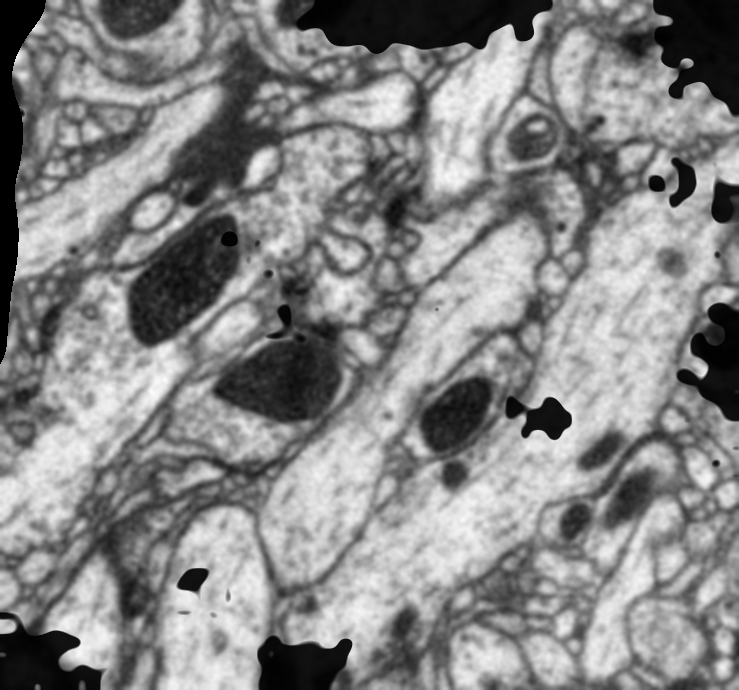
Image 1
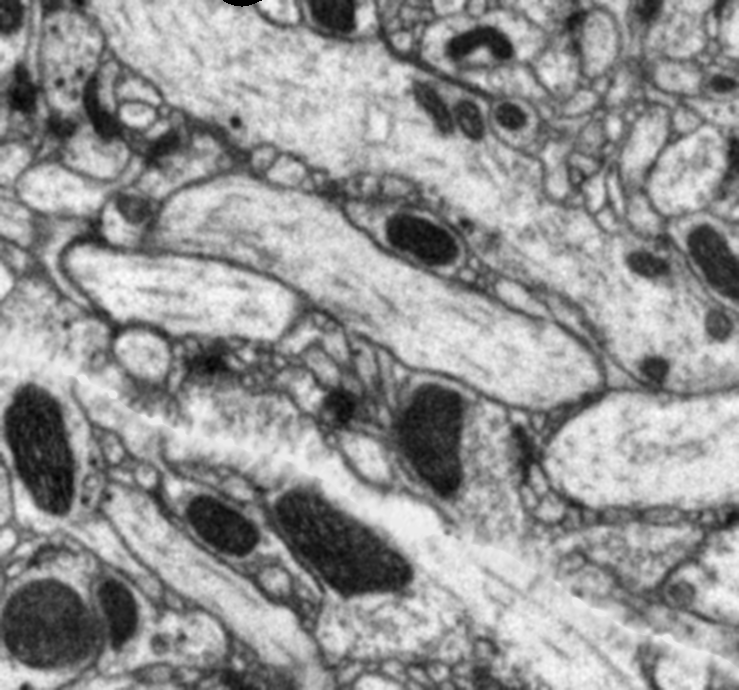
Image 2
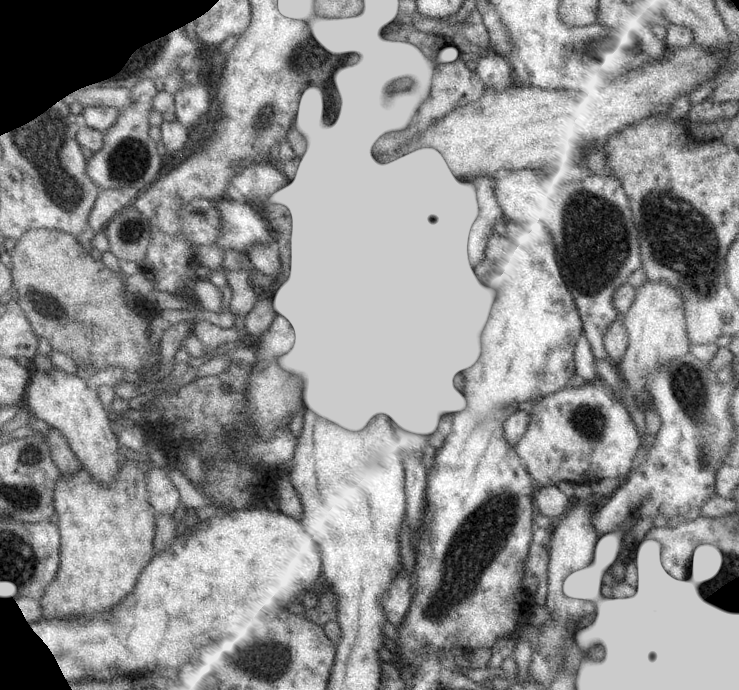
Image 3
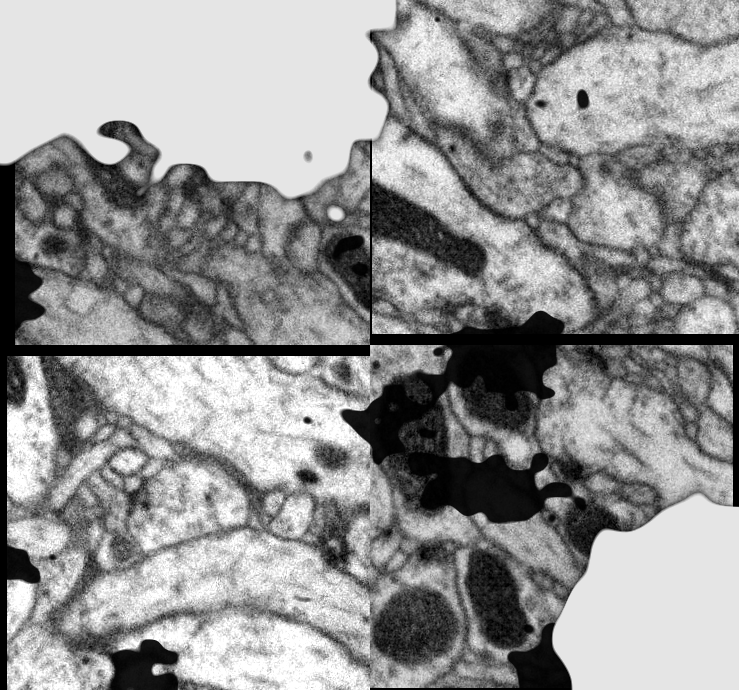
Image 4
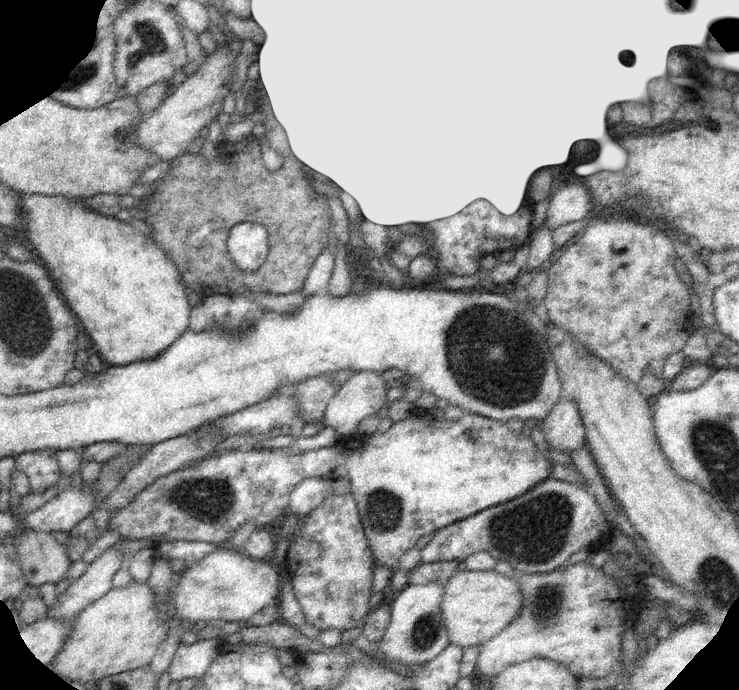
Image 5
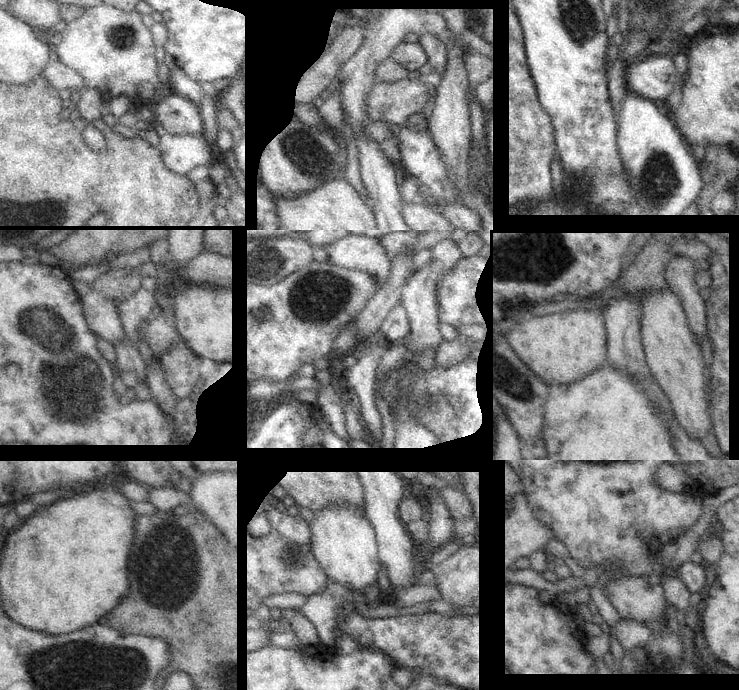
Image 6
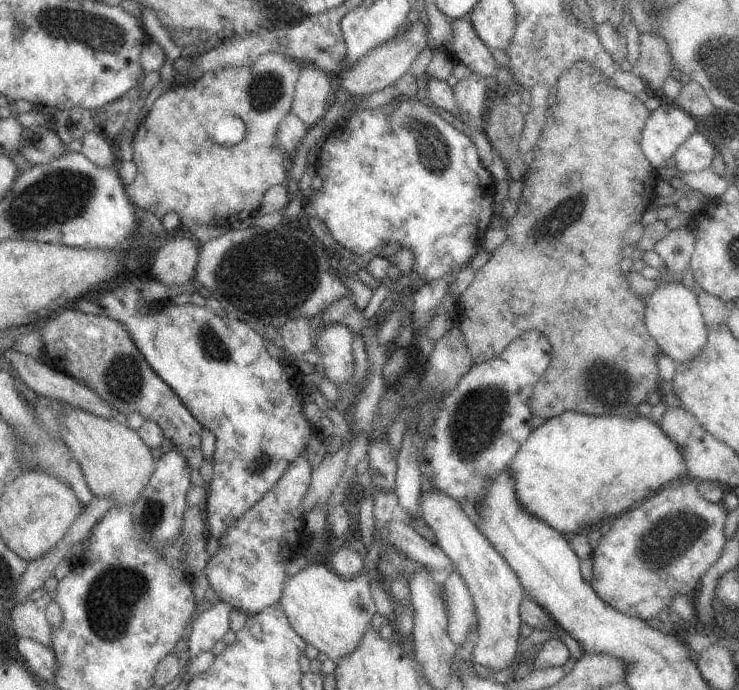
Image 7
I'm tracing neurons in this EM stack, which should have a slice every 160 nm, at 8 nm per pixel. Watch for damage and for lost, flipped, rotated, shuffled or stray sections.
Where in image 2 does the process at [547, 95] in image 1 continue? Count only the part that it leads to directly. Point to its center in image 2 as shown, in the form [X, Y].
[47, 238]

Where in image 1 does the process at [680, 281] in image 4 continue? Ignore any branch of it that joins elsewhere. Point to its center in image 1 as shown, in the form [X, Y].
[36, 565]

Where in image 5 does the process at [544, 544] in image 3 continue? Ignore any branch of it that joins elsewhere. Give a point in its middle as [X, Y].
[193, 553]

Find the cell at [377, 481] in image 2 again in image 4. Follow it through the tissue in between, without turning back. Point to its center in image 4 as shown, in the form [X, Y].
[716, 439]

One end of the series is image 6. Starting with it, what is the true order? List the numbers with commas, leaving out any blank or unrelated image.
6, 7, 5, 3, 4, 2, 1

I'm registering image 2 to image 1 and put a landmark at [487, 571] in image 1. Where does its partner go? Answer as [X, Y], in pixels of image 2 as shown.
[578, 192]

